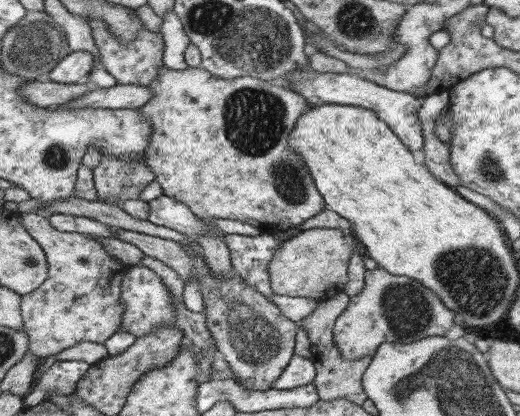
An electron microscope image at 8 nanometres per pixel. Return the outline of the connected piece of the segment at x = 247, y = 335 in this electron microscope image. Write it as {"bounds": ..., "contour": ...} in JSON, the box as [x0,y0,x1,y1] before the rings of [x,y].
{"bounds":[110,227,297,391],"contour":[[[110,227],[115,235],[113,237],[119,240],[135,245],[140,248],[141,253],[149,258],[157,258],[161,263],[167,265],[169,269],[173,269],[174,273],[179,275],[179,279],[185,281],[187,279],[197,279],[201,285],[202,306],[203,312],[206,313],[206,325],[211,333],[211,337],[215,341],[215,347],[218,348],[218,353],[223,361],[227,362],[232,372],[232,378],[237,385],[246,391],[265,391],[270,389],[270,384],[283,372],[287,363],[294,354],[294,341],[297,323],[288,320],[287,317],[281,314],[281,310],[266,298],[262,293],[251,288],[247,282],[243,282],[239,275],[231,276],[229,280],[215,280],[209,274],[207,264],[203,262],[201,254],[187,254],[181,245],[171,240],[164,240],[159,237],[151,237],[143,233],[135,233],[135,231],[127,231],[127,229],[119,229],[119,227]]]}

